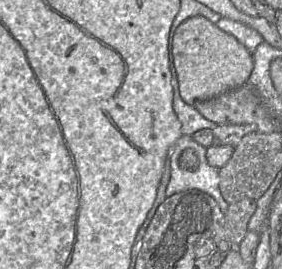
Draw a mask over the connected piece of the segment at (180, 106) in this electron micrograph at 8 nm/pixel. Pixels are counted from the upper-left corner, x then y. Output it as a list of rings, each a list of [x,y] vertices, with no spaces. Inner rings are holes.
[[[175,65],[172,67],[171,84],[173,88],[173,109],[181,123],[181,132],[183,135],[193,135],[202,129],[213,130],[217,124],[207,120],[192,105],[188,105],[180,96],[178,77]]]

